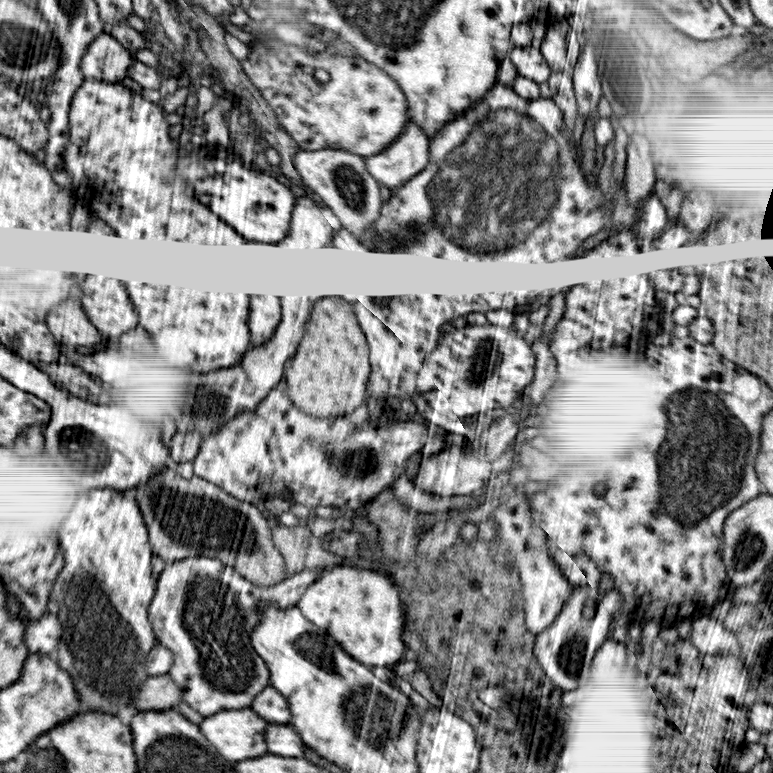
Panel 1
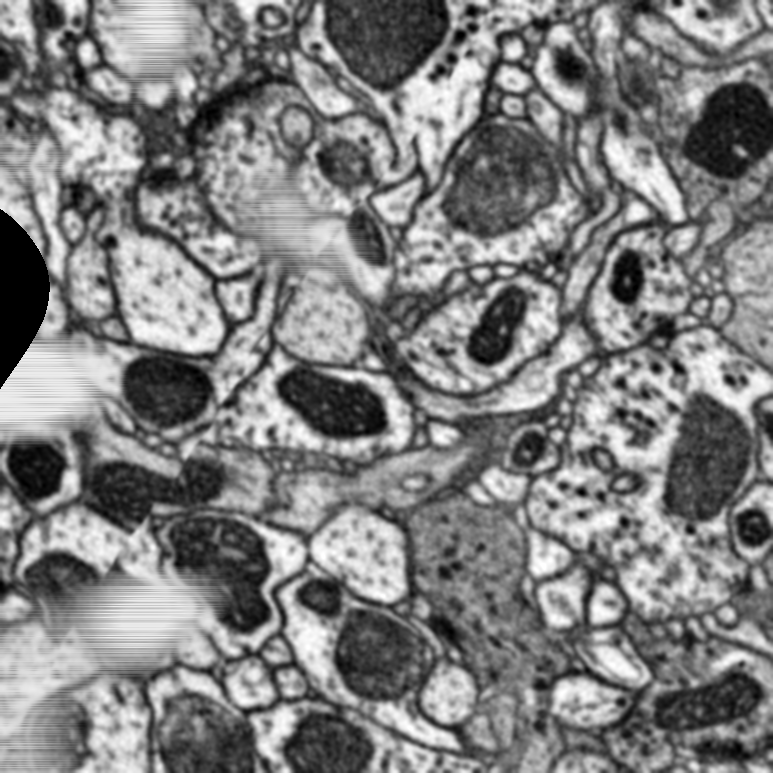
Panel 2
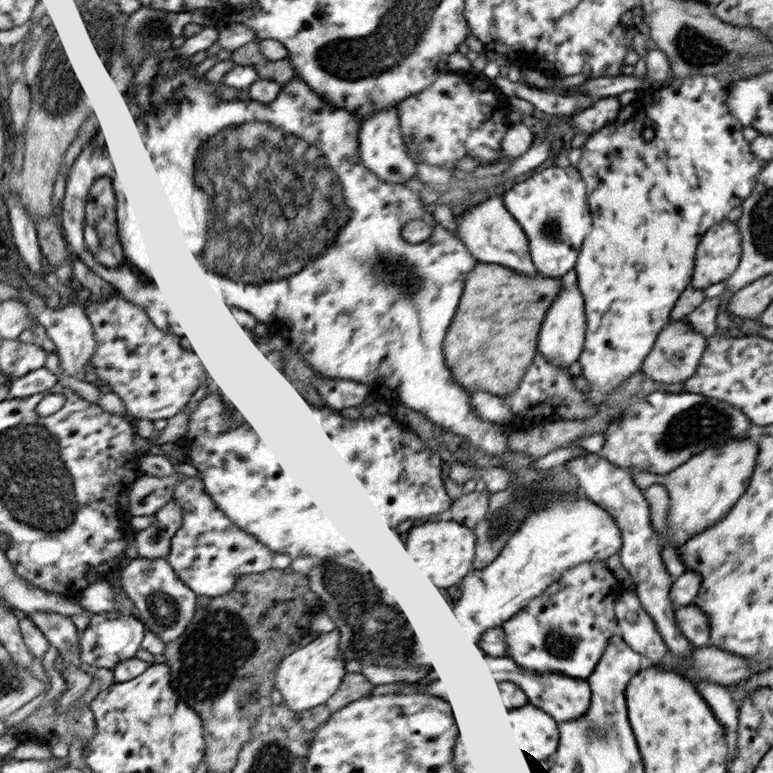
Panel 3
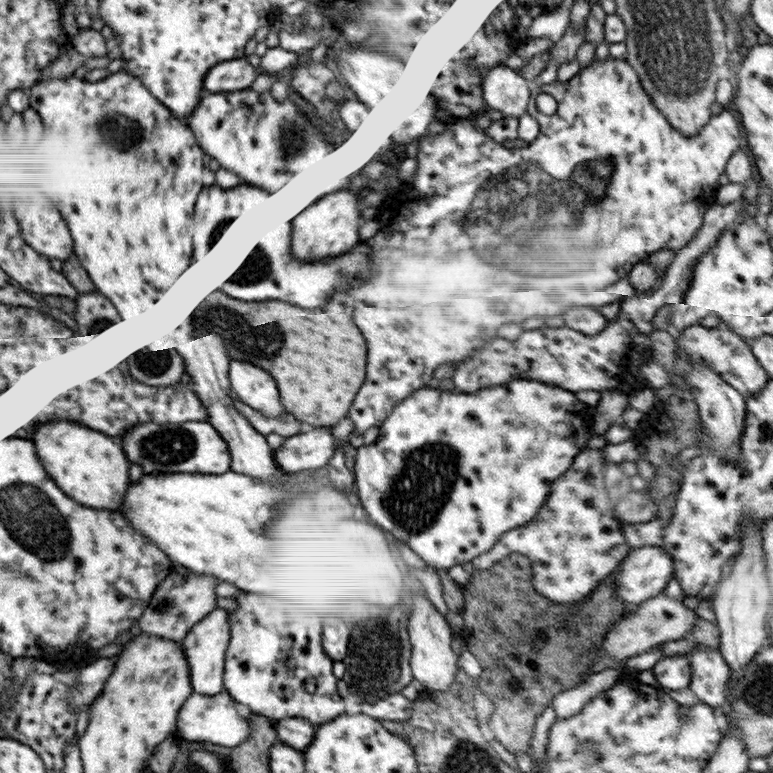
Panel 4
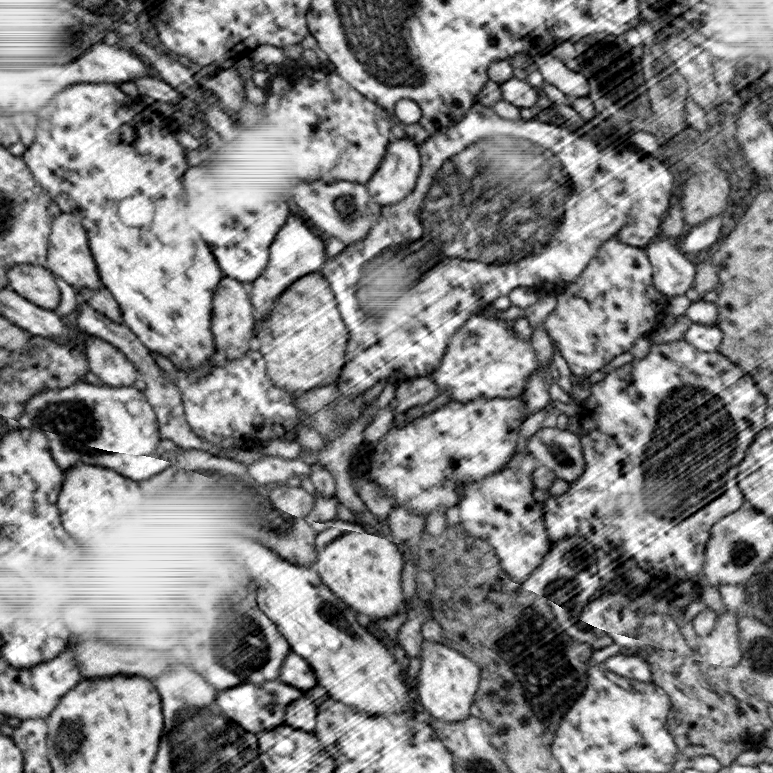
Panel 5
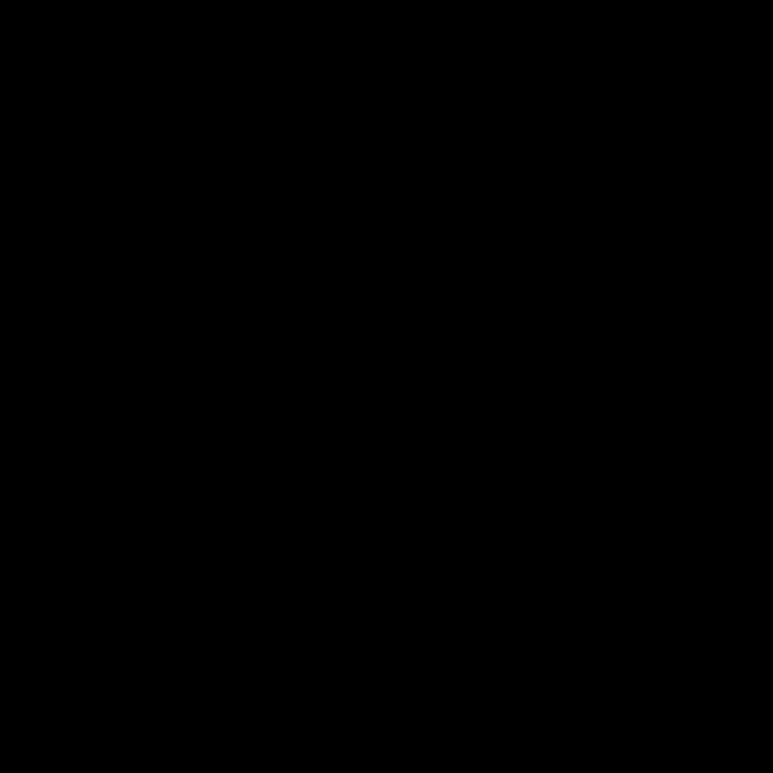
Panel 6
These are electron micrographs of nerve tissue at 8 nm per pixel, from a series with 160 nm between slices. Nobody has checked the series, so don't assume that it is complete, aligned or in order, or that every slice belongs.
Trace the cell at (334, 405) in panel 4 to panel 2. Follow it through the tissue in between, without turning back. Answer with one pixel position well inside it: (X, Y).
(325, 325)

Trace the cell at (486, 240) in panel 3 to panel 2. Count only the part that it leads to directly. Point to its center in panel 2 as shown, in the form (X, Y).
(169, 395)

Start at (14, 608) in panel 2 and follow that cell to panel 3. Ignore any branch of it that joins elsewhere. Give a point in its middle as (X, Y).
(690, 623)

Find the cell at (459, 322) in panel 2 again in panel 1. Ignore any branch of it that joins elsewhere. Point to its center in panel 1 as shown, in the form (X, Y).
(477, 371)

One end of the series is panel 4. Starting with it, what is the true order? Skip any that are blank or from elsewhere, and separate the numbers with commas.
4, 3, 5, 1, 2

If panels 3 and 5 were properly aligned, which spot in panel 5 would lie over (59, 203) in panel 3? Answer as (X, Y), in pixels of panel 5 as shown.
(683, 184)

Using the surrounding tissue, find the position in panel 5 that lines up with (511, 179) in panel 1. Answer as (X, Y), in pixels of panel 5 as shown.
(503, 190)

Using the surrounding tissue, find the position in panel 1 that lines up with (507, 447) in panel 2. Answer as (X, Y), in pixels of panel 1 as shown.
(492, 455)

